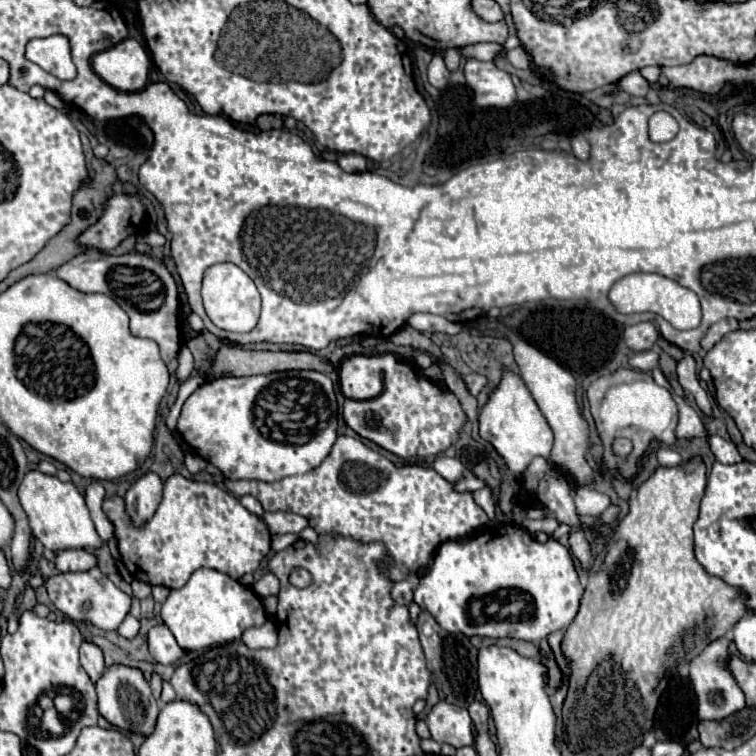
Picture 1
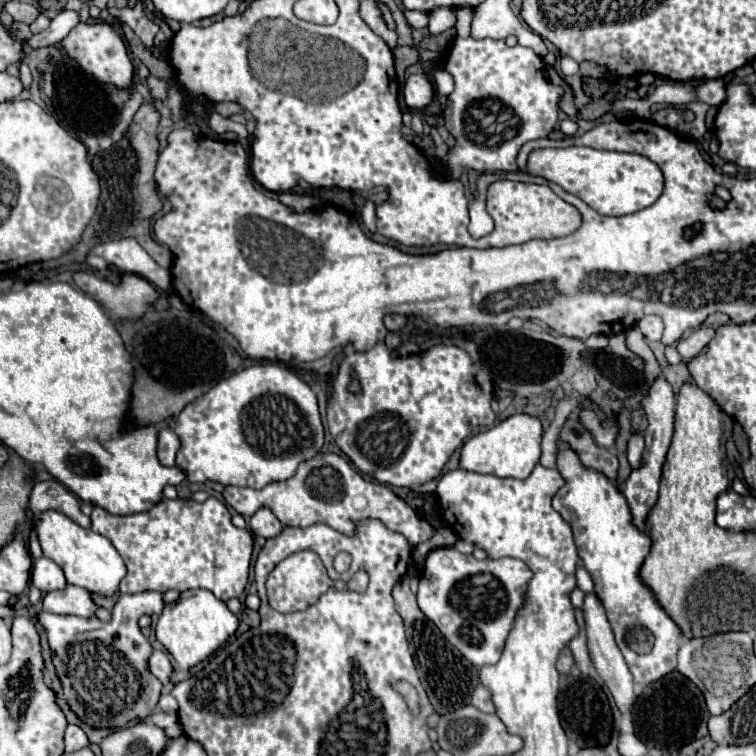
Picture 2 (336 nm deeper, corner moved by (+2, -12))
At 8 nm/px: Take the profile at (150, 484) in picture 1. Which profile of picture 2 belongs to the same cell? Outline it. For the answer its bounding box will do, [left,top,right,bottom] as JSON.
[157,428,179,466]

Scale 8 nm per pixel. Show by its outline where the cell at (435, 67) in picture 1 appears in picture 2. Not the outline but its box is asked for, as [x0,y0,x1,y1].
[403,74,435,110]

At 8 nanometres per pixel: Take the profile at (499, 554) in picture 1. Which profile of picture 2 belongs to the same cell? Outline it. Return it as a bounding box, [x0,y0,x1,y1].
[417,548,533,668]

